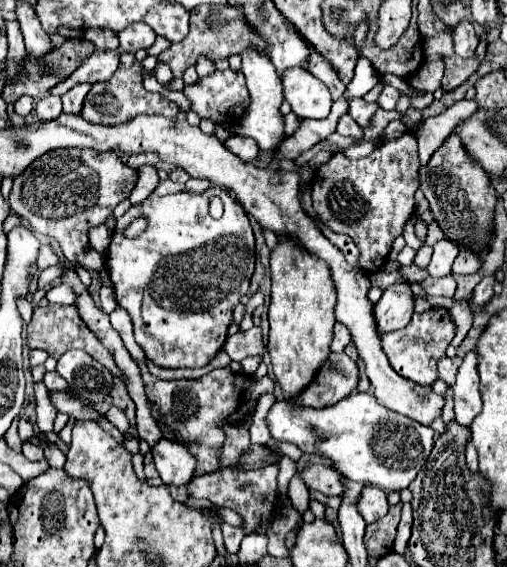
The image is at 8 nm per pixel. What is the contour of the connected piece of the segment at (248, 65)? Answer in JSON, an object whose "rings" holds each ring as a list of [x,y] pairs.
{"rings":[[[248,47],[242,51],[242,73],[248,83],[252,105],[240,119],[234,121],[232,129],[238,135],[248,135],[248,137],[256,139],[260,149],[270,153],[276,147],[280,147],[280,143],[286,139],[284,115],[280,113],[280,105],[284,101],[282,79],[280,79],[280,75],[276,75],[276,67],[272,67],[272,63],[268,63],[268,55],[264,55],[260,49],[254,49],[254,47]]]}

